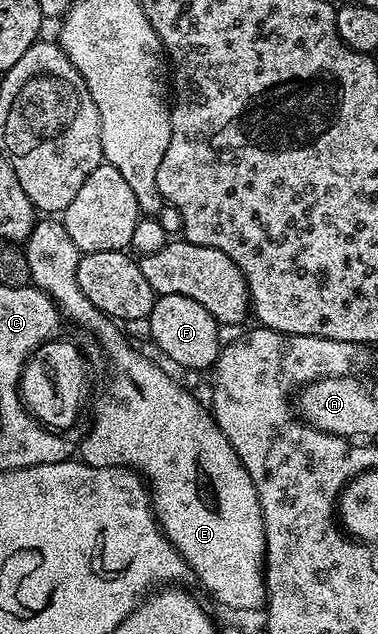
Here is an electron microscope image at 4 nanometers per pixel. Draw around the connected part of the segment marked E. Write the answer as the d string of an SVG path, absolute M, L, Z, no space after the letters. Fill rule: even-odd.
M44 216L37 221L22 249L30 264L31 285L45 290L53 302L60 307L61 315L77 322L84 330L96 337L98 345L112 363L109 364L108 383L96 402L96 419L92 431L78 446L78 454L83 462L94 468L114 468L126 466L139 472L150 487L152 509L160 523L164 535L172 541L175 550L183 555L187 567L196 573L201 584L224 606L232 610L256 610L265 605L264 553L266 552L266 532L264 517L258 500L254 480L242 464L238 452L226 440L222 428L216 426L209 407L204 406L188 390L183 390L162 367L151 362L144 354L139 354L124 339L124 334L113 319L94 308L90 300L78 288L78 264L82 257L80 250L72 243L63 221L52 216Z

